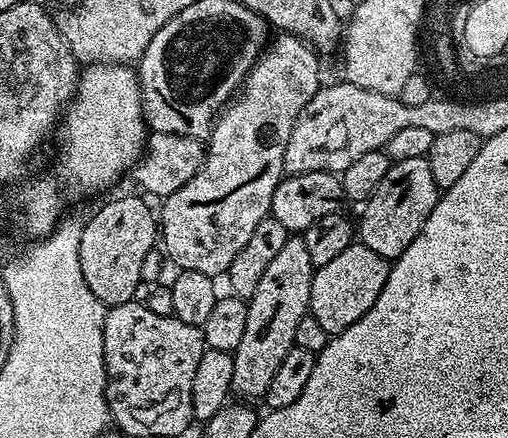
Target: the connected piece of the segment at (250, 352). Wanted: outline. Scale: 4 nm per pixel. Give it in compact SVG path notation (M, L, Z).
M292 234L286 238L284 246L280 248L279 254L275 255L275 259L268 264L267 271L260 276L260 281L256 284L256 291L247 301L249 310L243 339L240 340L240 344L232 352L234 356L232 392L237 397L238 395L244 396L246 398L243 399L246 400L265 397L268 385L272 382L277 368L280 366L281 361L284 360L284 356L294 346L296 326L304 315L309 313L311 286L315 269L308 253L305 237L300 234Z

